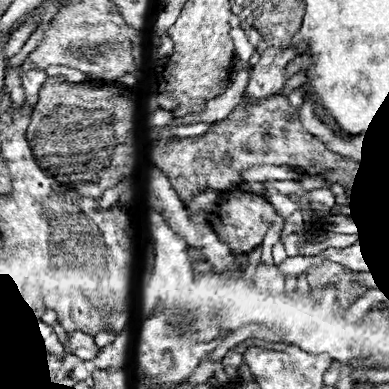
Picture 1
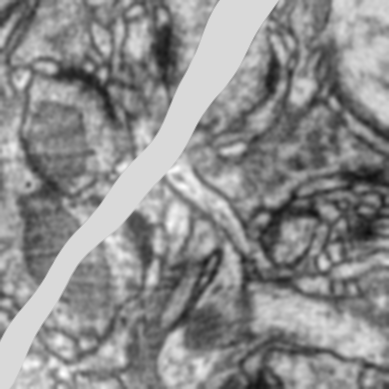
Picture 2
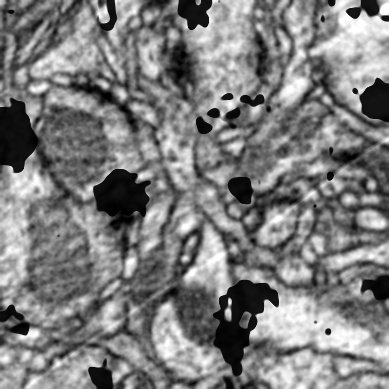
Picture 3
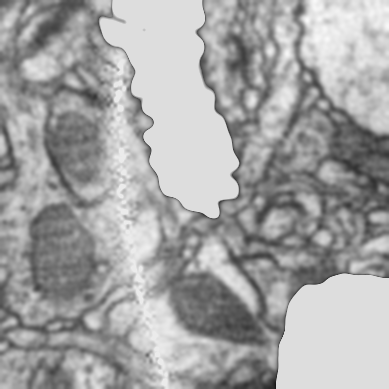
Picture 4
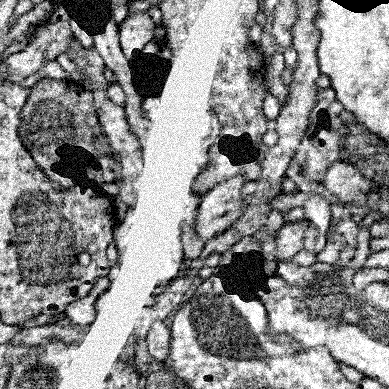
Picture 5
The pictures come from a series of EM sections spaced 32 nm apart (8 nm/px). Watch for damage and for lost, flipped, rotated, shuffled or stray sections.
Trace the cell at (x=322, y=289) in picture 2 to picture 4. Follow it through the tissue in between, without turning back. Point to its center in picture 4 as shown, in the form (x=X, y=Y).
(x=295, y=259)

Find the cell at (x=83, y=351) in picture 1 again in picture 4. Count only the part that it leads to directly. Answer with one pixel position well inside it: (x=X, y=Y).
(x=21, y=337)

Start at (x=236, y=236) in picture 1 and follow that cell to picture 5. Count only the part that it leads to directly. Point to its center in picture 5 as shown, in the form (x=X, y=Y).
(x=290, y=241)

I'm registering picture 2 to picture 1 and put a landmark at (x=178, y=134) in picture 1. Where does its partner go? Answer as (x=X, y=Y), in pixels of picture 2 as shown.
(x=219, y=153)

